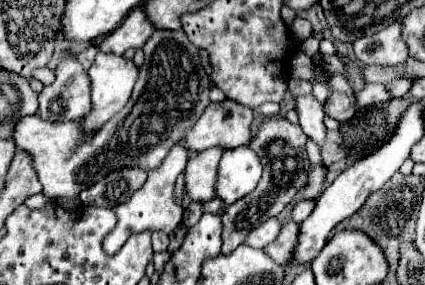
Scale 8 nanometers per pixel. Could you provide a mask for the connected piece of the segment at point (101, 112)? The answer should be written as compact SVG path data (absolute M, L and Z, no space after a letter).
M99 51L99 55L95 57L95 63L87 71L87 75L91 79L91 111L81 119L81 127L83 127L83 135L93 135L95 129L101 129L101 125L105 125L105 121L109 121L115 113L119 113L125 107L125 103L131 97L139 71L133 65L133 61Z

